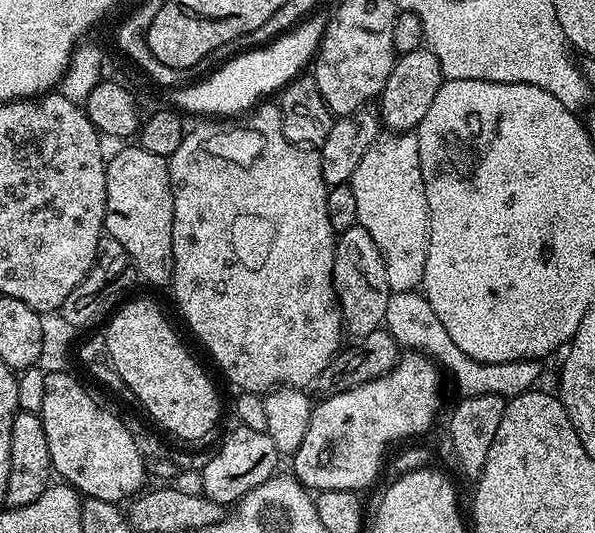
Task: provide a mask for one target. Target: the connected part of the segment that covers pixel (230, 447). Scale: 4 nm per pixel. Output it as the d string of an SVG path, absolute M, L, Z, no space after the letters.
M236 425L235 431L219 446L219 451L201 466L204 498L224 508L241 501L257 484L265 484L276 473L281 461L278 448L269 440L267 432L253 432L253 428Z

